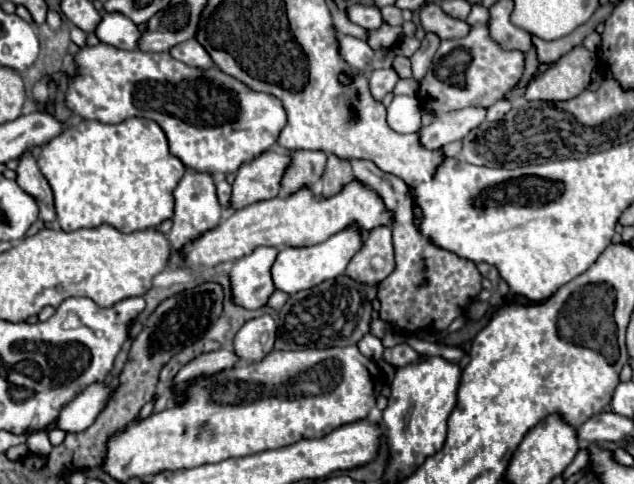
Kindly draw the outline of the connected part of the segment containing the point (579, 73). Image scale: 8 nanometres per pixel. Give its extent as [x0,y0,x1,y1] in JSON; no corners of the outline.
[525,46,597,100]

